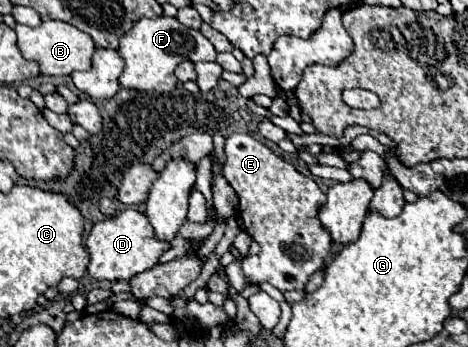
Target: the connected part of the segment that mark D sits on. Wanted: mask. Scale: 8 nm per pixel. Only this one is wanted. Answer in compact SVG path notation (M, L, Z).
M124 209L116 217L96 223L86 239L86 249L90 255L88 273L98 281L128 281L132 275L152 269L160 263L160 257L170 249L170 241L160 241L154 237L154 227L146 213L136 209Z

